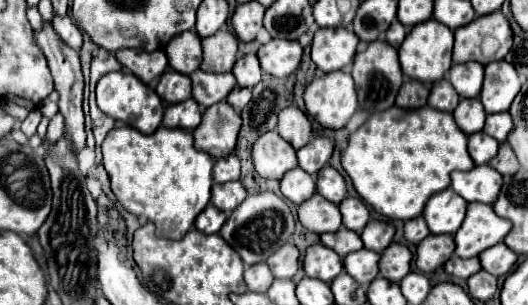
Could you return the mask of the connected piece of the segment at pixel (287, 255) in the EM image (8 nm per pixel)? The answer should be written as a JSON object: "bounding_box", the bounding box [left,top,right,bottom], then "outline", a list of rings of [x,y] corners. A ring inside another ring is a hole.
{"bounding_box":[266,241,300,279],"outline":[[[288,241],[278,251],[274,251],[274,255],[270,255],[266,263],[276,279],[292,279],[298,271],[298,259],[300,259],[298,247],[292,241]]]}

